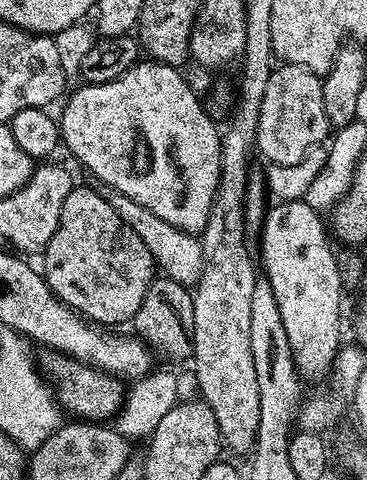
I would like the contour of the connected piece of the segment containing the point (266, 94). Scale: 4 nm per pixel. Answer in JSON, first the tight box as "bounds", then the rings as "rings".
{"bounds":[256,63,331,165],"rings":[[[288,63],[275,67],[267,78],[259,109],[256,129],[257,151],[273,165],[294,165],[299,163],[306,151],[321,145],[329,137],[331,126],[322,108],[323,81],[300,65]]]}

